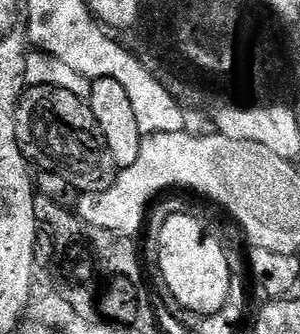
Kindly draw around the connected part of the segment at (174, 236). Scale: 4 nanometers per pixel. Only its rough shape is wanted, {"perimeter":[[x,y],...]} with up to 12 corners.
{"perimeter":[[190,214],[160,232],[160,269],[180,304],[225,308],[222,238]]}

